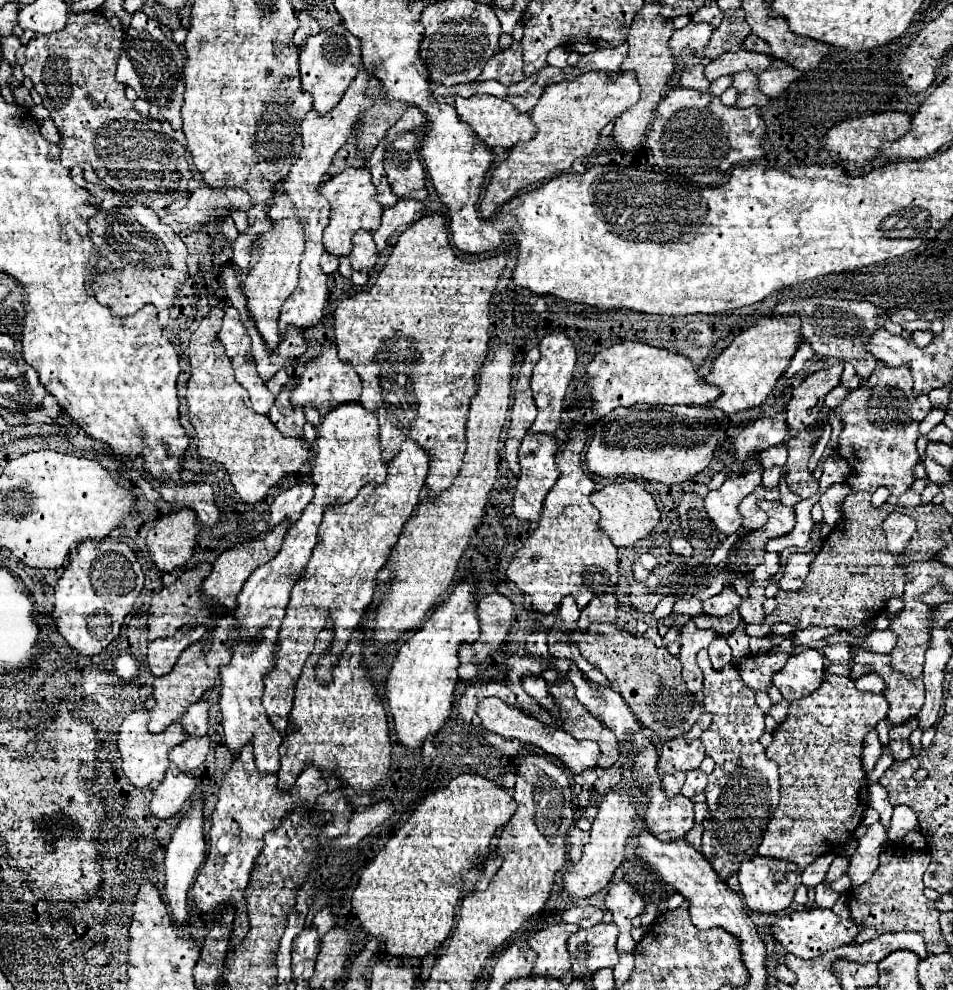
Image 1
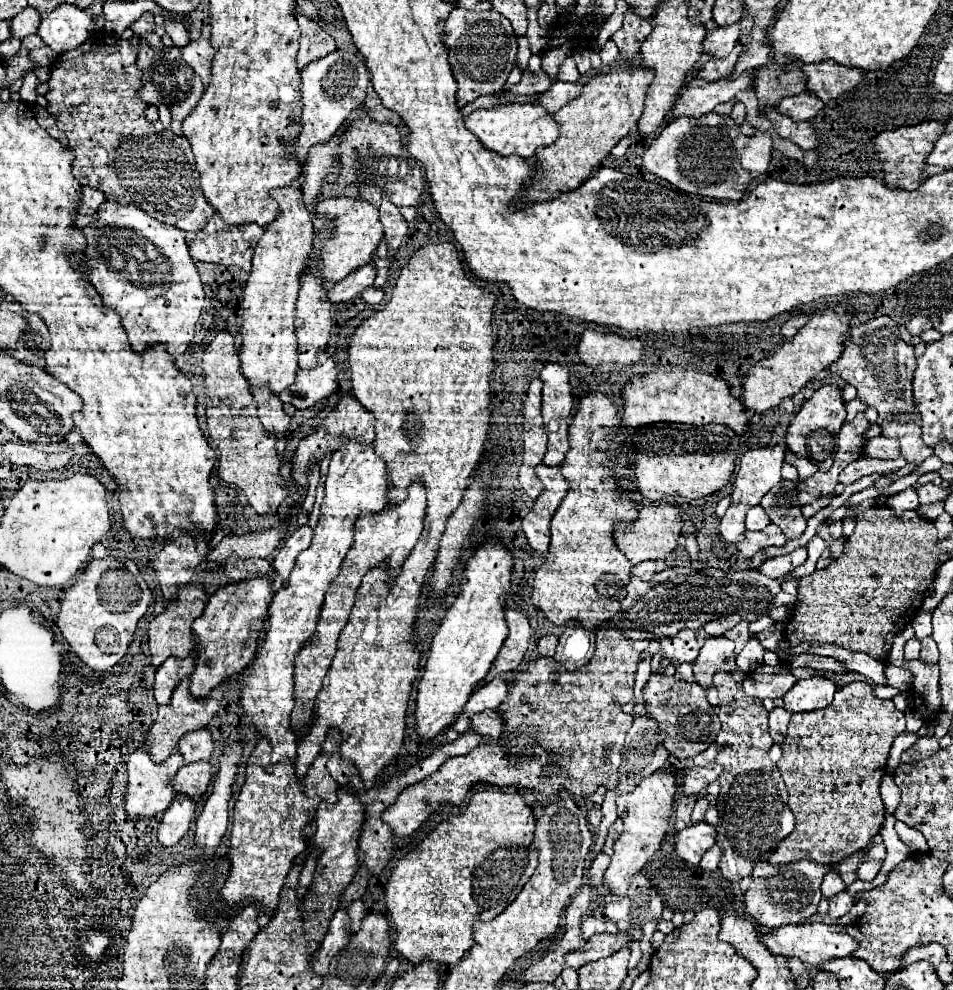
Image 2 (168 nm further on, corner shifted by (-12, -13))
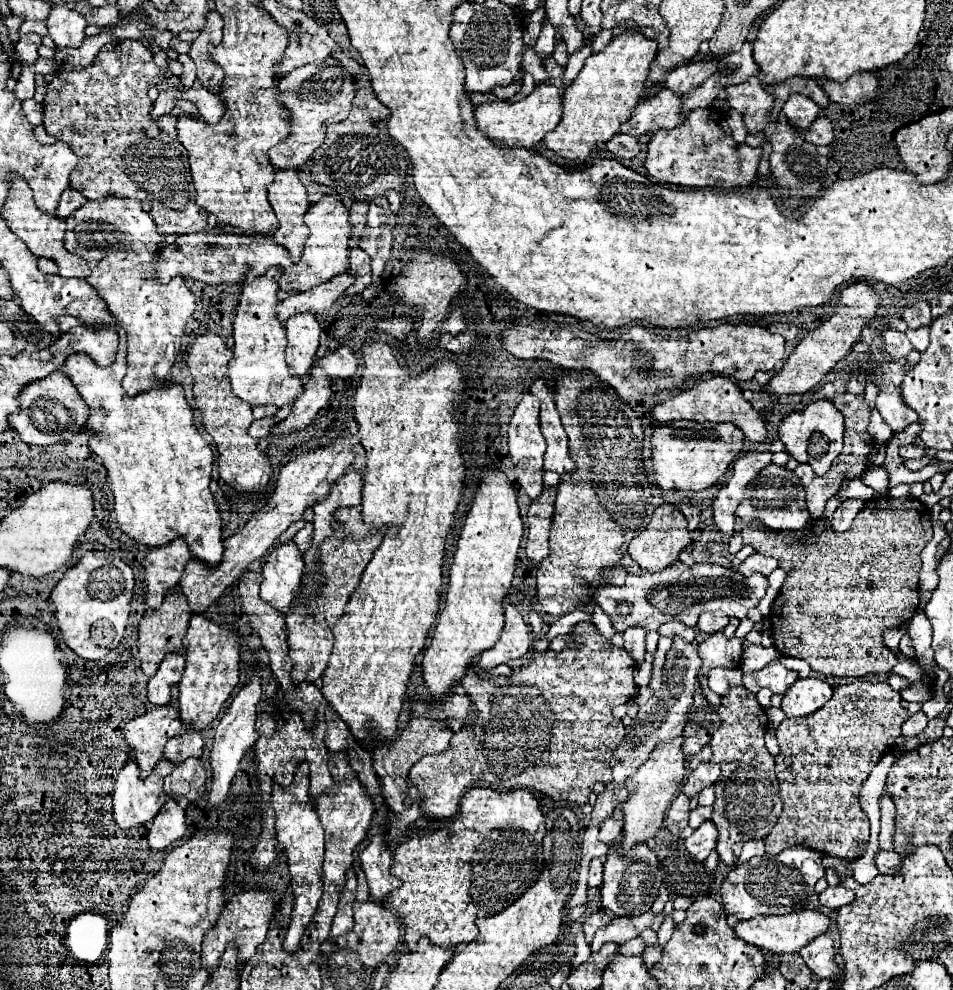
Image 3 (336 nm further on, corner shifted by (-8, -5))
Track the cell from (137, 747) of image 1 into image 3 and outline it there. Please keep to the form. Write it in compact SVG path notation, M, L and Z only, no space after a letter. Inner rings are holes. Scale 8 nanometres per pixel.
M160 760L156 764L156 768L152 770L152 774L146 778L146 780L140 780L138 778L138 764L136 762L128 762L120 772L118 772L118 778L116 778L116 784L114 784L114 808L112 808L112 814L114 814L114 820L120 828L128 830L128 828L136 828L136 826L142 826L146 822L150 822L158 812L160 808L166 804L168 796L164 794L162 790L162 780L164 776L168 776L168 772L172 772L174 764L168 762L168 760Z

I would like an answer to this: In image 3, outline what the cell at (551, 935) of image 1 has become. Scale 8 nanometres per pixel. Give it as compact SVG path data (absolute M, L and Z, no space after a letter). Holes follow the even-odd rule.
M646 912L646 914L638 914L638 916L630 916L630 918L620 918L616 916L608 926L600 928L594 936L594 942L592 942L592 952L598 952L604 944L608 942L614 942L614 944L624 944L636 936L640 936L642 930L646 928L652 928L652 930L658 930L660 924L664 922L666 914L654 914L654 912Z

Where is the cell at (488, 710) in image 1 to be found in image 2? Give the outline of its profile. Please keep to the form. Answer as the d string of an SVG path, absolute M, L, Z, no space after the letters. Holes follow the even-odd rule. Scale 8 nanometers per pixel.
M484 710L480 714L474 714L472 726L478 730L478 734L490 738L500 738L504 732L504 720L500 720L498 710Z

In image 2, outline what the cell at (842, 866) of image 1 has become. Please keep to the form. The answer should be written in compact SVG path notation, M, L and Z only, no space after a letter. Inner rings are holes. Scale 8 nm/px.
M876 860L860 864L860 866L858 866L858 870L856 870L858 880L866 880L866 882L874 880L874 878L876 878L876 874L878 874L878 870L880 870L880 866L882 866L882 862L876 862Z

